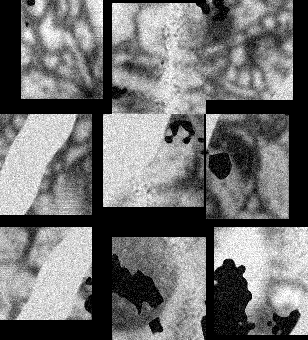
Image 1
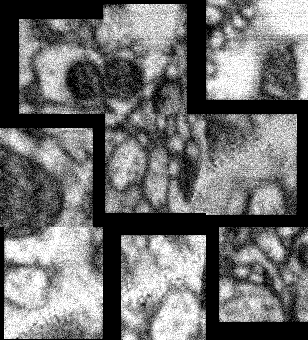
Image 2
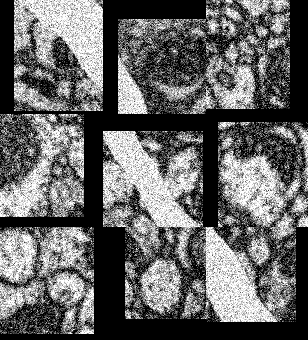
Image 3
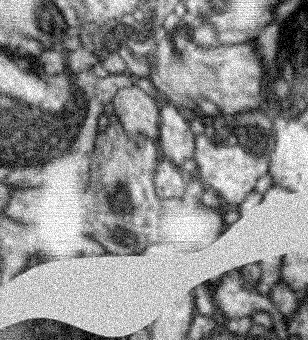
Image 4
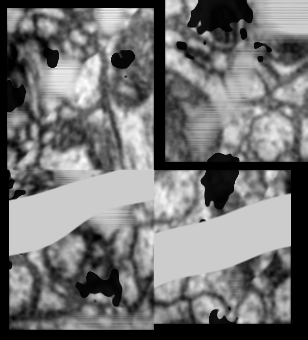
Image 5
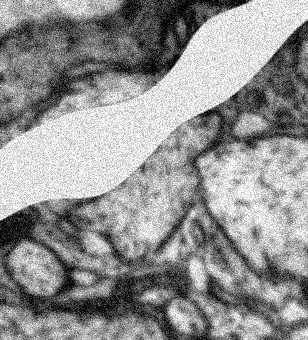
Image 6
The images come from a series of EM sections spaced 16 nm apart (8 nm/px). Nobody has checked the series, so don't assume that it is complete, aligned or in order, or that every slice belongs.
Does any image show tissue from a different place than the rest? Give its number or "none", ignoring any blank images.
6

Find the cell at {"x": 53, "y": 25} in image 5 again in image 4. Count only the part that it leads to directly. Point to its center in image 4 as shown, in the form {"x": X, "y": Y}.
{"x": 196, "y": 4}

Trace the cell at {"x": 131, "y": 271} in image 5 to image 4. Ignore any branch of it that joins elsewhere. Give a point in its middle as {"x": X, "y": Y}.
{"x": 284, "y": 298}

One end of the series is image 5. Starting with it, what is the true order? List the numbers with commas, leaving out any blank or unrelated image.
5, 2, 3, 1, 4

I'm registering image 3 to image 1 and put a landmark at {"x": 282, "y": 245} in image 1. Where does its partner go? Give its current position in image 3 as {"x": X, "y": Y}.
{"x": 60, "y": 237}

